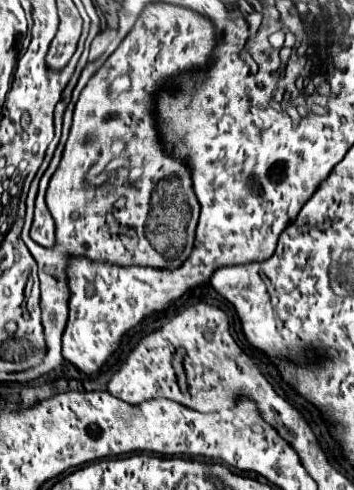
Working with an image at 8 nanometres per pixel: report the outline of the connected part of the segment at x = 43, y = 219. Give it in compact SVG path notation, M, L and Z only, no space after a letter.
M41 186L41 194L35 202L35 220L31 226L31 238L39 246L53 246L55 244L55 222L45 206L45 186Z

